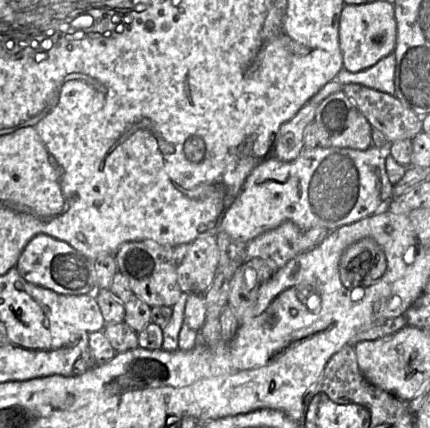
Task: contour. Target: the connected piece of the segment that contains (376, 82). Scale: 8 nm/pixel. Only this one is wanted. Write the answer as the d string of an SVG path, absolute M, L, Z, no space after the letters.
M392 53L380 59L372 67L359 72L352 73L342 68L336 80L342 85L356 83L395 96L395 68L396 59Z

